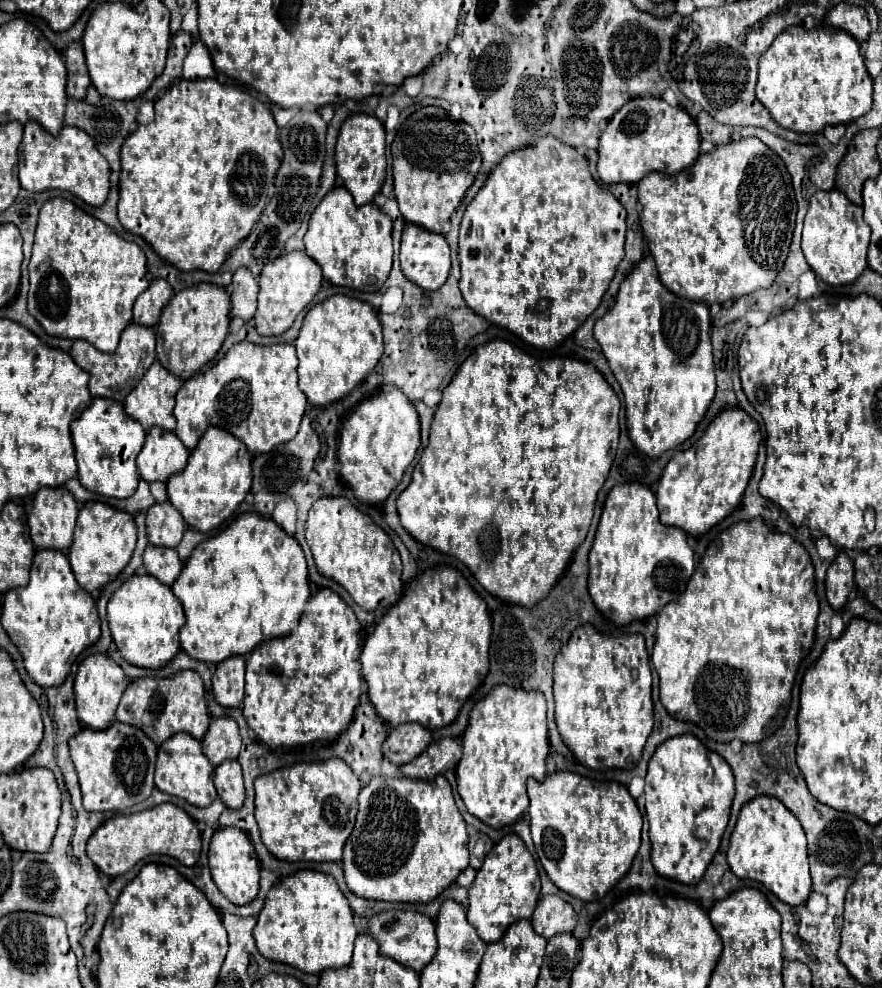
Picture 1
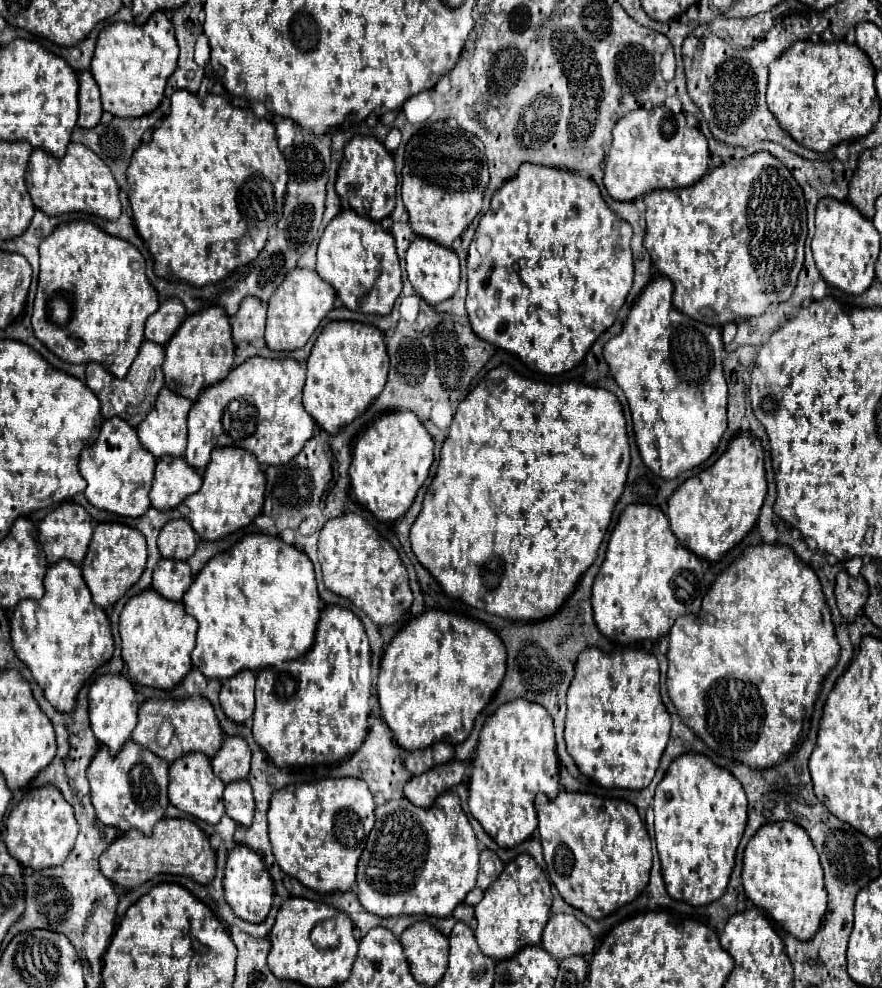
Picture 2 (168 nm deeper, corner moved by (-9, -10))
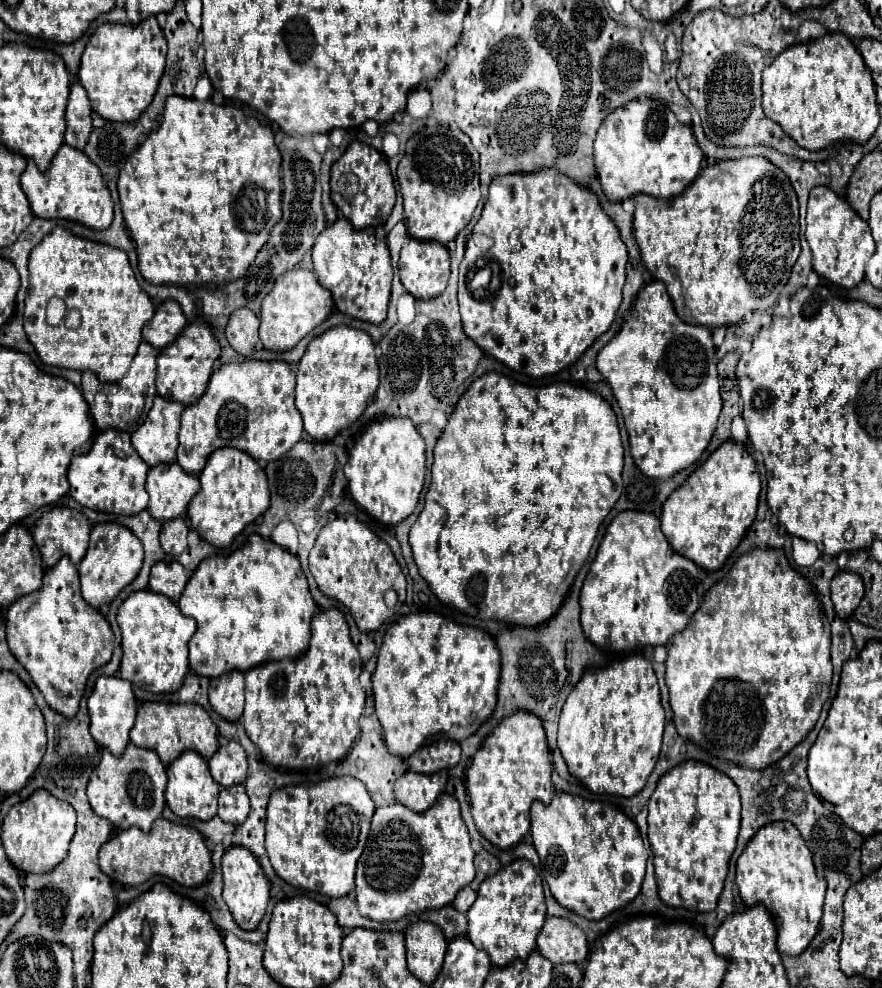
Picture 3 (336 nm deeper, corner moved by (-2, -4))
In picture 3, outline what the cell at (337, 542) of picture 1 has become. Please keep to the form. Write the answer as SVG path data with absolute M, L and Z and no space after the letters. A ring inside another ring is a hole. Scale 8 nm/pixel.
M338 515L334 521L324 525L308 561L318 589L350 609L358 629L364 633L378 631L406 599L406 577L390 547L354 515Z

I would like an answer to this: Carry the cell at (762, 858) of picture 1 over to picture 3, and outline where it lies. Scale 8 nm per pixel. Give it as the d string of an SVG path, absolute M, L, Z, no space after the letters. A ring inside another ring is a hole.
M774 821L752 837L738 859L736 885L748 907L764 905L772 913L778 929L778 951L782 955L800 955L808 947L822 919L826 881L818 877L812 853L792 823Z

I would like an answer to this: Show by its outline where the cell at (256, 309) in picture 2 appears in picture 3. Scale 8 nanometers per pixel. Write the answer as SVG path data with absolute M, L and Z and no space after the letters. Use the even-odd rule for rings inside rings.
M238 309L230 317L228 327L226 327L226 339L230 347L242 357L248 357L256 349L258 325L260 325L260 319L250 309Z

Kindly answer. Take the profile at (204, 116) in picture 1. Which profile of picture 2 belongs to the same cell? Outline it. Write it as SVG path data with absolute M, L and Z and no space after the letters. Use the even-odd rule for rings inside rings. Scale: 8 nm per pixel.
M177 91L171 97L169 115L153 131L151 141L141 143L135 151L127 181L133 221L155 259L155 273L167 281L187 281L203 287L225 280L259 255L269 229L283 211L287 163L277 147L275 125L257 119L253 109L235 107L223 95L199 97Z

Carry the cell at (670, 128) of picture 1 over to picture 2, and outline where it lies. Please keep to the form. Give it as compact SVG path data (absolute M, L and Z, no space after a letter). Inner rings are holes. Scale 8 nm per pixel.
M665 107L653 111L637 109L625 115L613 129L613 145L605 157L605 187L617 201L635 201L653 189L683 189L695 185L707 171L709 149L707 139L697 127L689 127L683 113L671 113Z

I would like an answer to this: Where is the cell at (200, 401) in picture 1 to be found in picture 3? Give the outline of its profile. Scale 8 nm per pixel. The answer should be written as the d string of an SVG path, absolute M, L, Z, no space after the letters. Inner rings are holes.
M236 361L220 365L200 401L182 413L178 465L200 475L206 459L220 447L234 447L250 453L256 461L274 461L302 439L302 421L296 413L292 393L296 373L284 361Z

